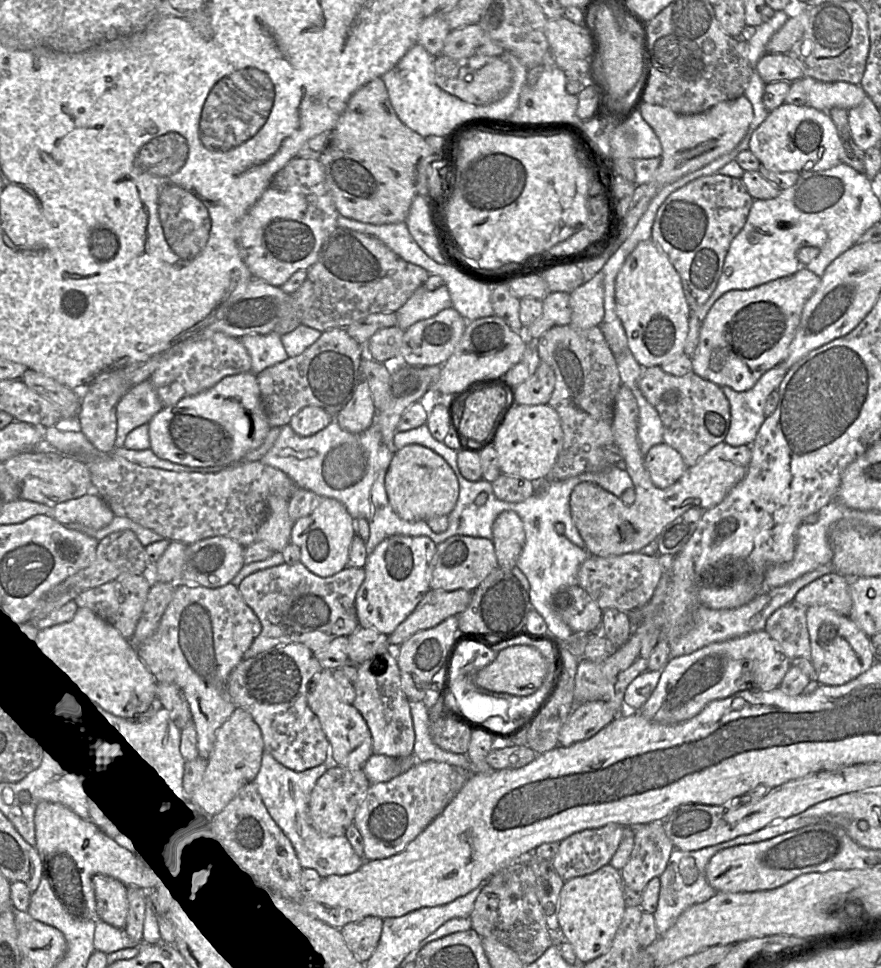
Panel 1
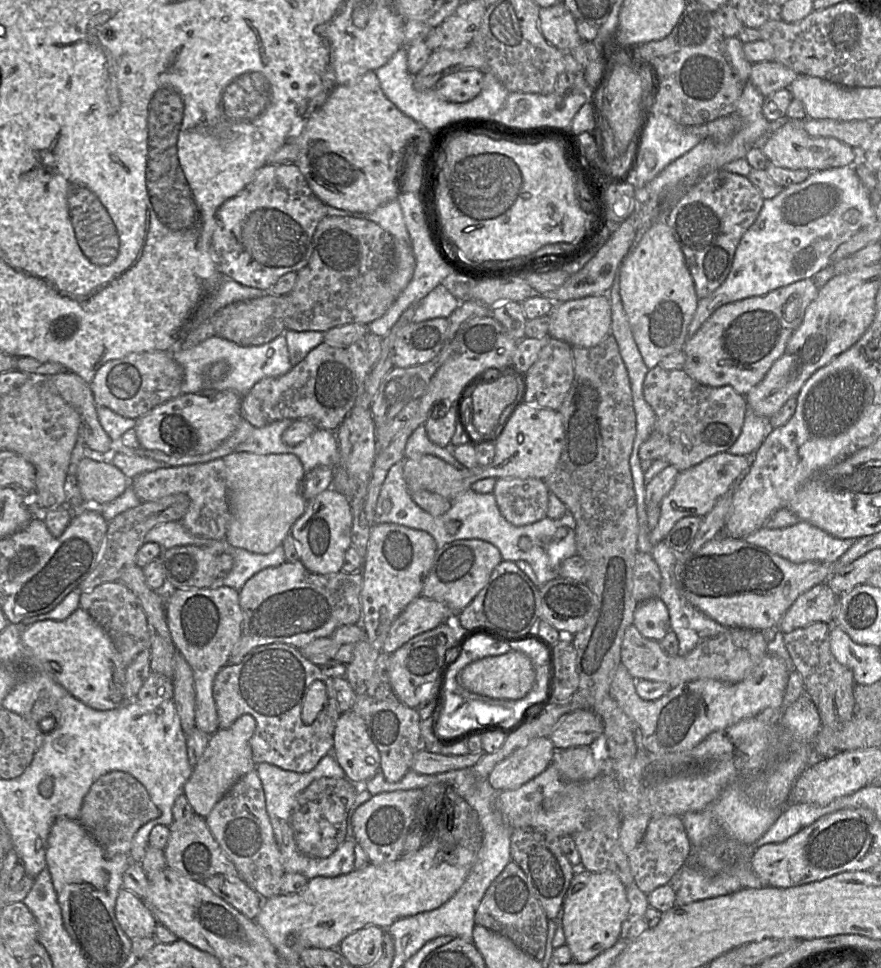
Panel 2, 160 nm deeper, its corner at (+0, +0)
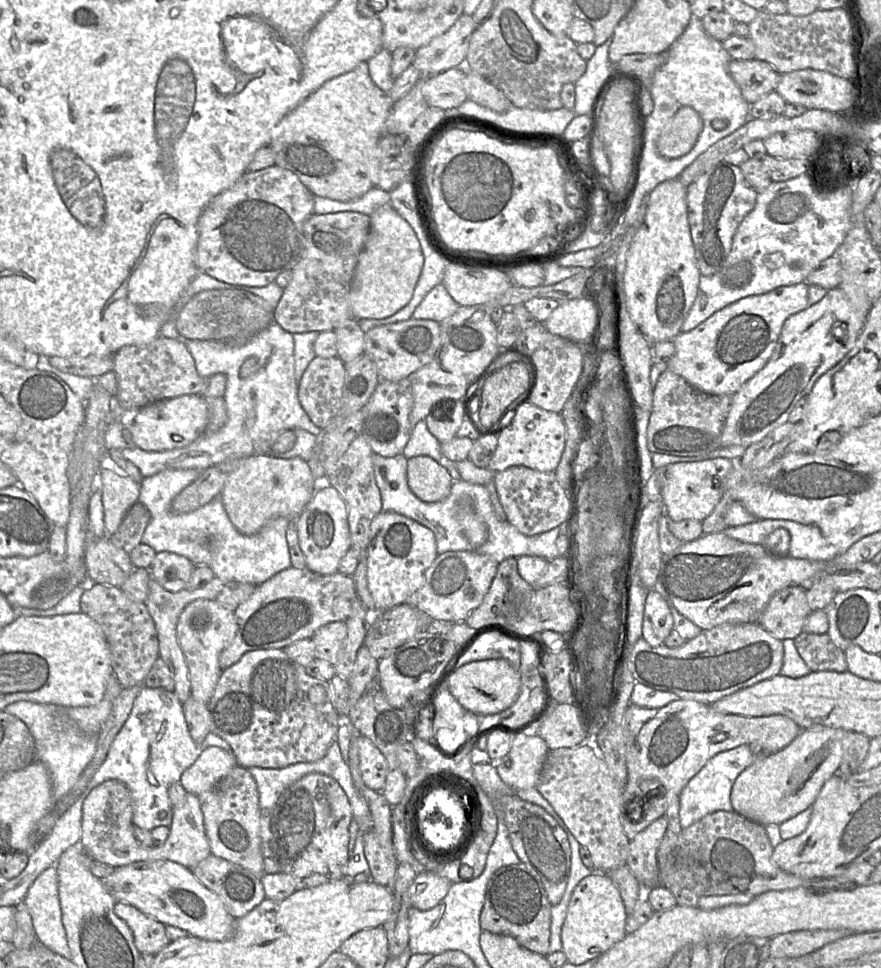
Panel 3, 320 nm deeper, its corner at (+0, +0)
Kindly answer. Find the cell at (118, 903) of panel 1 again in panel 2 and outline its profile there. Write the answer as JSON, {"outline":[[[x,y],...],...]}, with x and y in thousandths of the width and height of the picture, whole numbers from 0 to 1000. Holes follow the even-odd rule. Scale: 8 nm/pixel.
{"outline":[[[137,917],[131,932],[131,947],[141,964],[148,969],[174,969],[178,951],[151,921]]]}

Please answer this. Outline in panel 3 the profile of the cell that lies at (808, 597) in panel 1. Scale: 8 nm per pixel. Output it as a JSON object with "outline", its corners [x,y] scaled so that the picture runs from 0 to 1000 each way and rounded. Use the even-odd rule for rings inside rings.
{"outline":[[[897,605],[880,613],[860,644],[886,662],[902,660],[911,653],[915,639],[922,632],[915,613],[909,605]]]}

